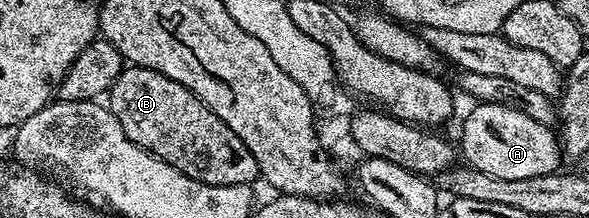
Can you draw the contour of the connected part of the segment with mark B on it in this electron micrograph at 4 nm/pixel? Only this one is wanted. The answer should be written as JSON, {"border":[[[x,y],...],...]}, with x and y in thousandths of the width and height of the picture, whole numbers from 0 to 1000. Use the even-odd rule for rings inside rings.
{"border":[[[228,298],[211,303],[209,330],[199,353],[199,372],[188,394],[185,422],[187,509],[205,555],[205,592],[212,592],[212,628],[226,647],[234,674],[243,674],[255,711],[265,711],[268,729],[278,729],[294,775],[314,794],[336,839],[362,849],[363,858],[387,858],[389,849],[426,849],[431,821],[441,817],[440,743],[423,702],[416,647],[368,537],[341,468],[328,422],[314,408],[301,372],[280,353],[280,335],[267,335],[260,317],[231,307]]]}

